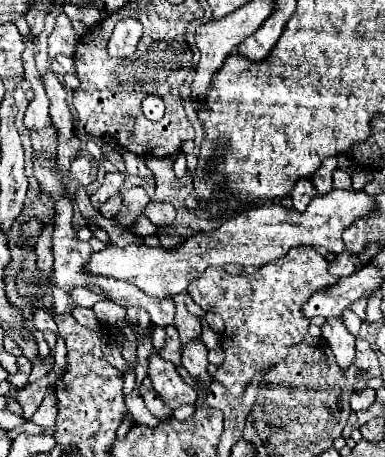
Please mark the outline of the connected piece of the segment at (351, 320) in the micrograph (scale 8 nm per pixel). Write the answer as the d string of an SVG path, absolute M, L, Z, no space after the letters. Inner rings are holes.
M347 307L343 311L342 317L350 333L356 337L359 333L360 326L363 321L352 312L352 309L350 309L350 307Z

